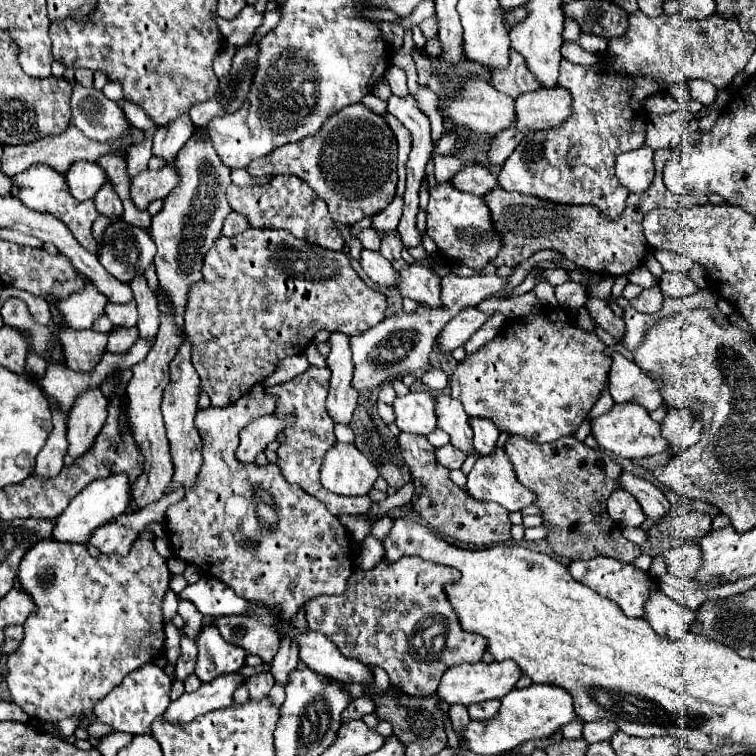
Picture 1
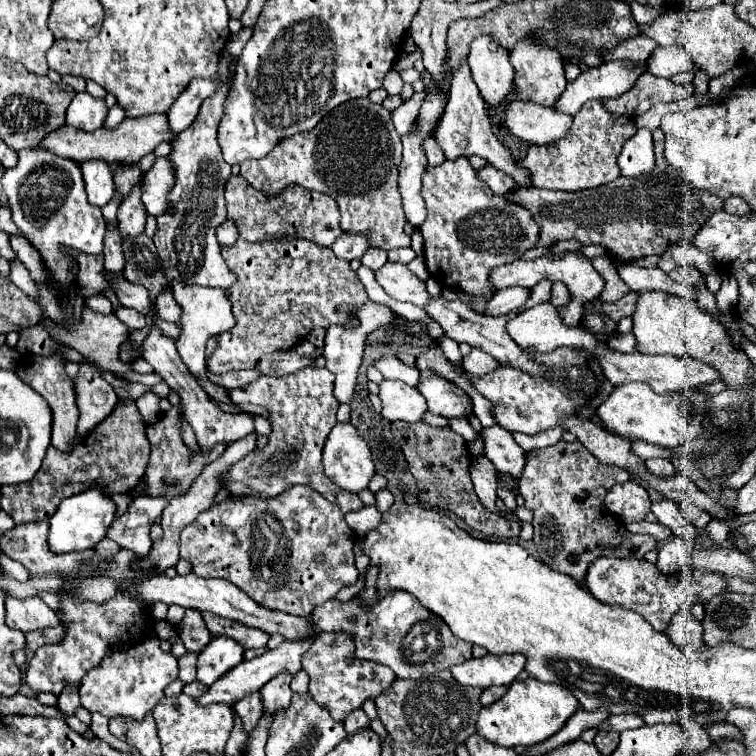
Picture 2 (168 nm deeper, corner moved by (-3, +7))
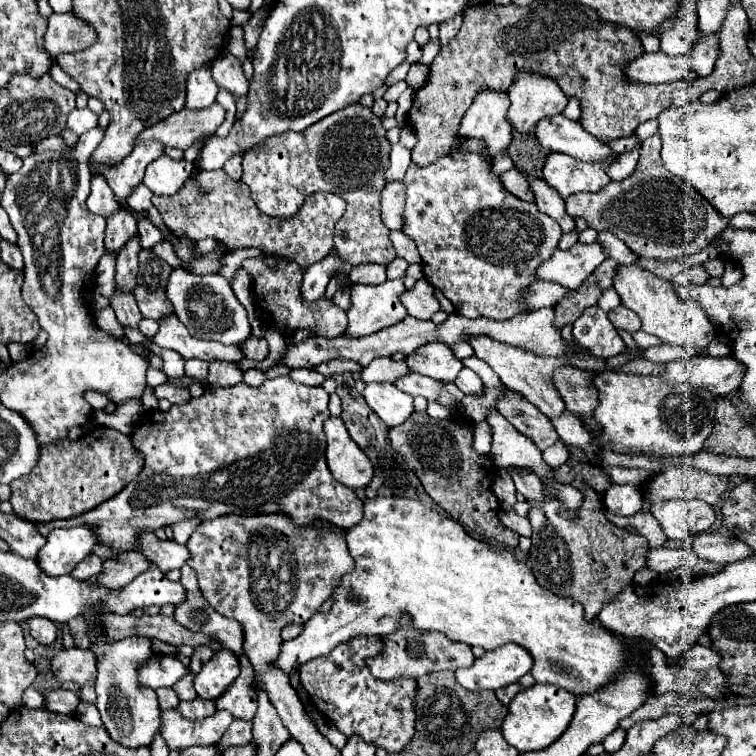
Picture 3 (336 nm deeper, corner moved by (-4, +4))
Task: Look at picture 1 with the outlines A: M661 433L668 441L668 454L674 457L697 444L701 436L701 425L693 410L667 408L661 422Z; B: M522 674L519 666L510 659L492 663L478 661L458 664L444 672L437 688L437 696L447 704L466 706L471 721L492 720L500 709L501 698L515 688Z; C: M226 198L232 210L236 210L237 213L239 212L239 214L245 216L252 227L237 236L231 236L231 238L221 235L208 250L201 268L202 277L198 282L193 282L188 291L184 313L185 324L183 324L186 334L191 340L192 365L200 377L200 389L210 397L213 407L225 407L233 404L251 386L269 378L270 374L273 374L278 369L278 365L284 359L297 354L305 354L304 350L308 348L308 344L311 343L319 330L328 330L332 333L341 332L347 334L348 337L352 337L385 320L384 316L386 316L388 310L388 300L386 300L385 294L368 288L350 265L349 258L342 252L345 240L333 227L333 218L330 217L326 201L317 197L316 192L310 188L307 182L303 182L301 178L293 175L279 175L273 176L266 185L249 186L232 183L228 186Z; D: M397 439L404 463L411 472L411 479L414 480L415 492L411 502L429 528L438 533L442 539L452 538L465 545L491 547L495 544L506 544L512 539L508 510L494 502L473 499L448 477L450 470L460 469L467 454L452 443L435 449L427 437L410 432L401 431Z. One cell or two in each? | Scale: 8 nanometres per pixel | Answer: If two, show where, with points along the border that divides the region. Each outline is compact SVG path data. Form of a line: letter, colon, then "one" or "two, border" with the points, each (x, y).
A: one
B: two, border (500, 700), (487, 699), (466, 706)
C: two, border (252, 227), (285, 229), (293, 235), (313, 244), (341, 251)
D: two, border (435, 449), (436, 461), (449, 470)

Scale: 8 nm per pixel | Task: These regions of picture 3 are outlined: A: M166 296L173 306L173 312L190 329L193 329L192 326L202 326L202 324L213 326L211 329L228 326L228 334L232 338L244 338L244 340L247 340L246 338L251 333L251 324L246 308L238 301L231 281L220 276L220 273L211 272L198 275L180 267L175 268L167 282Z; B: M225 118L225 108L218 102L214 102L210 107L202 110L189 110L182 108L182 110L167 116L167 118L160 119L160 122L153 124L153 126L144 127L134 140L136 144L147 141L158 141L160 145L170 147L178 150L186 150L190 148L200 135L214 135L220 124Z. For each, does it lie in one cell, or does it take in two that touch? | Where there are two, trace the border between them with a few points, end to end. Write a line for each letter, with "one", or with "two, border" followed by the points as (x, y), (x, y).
A: one
B: one

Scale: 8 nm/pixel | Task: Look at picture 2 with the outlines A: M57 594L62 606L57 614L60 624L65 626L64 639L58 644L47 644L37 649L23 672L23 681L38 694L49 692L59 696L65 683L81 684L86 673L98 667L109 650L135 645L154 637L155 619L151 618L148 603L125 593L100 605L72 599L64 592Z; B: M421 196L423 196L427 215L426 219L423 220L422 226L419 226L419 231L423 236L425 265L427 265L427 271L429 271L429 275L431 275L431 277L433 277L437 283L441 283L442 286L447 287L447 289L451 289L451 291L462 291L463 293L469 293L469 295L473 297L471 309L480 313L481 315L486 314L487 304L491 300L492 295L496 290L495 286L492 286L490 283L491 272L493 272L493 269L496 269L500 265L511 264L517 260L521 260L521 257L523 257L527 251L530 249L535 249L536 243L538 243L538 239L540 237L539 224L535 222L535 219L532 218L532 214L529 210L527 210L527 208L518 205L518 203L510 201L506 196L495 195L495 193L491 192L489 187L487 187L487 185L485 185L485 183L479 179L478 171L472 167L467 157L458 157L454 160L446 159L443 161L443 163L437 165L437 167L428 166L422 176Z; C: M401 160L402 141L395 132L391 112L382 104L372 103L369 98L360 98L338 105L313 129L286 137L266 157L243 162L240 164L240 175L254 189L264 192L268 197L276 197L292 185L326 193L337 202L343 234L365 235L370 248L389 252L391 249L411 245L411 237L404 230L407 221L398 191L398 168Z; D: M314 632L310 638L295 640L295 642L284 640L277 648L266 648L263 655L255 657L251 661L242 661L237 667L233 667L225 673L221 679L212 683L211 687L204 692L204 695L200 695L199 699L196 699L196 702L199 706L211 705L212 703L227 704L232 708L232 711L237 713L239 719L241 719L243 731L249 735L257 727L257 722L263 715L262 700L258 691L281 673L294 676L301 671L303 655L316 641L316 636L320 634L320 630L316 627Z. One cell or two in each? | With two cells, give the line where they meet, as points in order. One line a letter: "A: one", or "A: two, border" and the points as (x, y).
A: one
B: one
C: one
D: two, border (257, 692), (241, 698), (231, 707)

